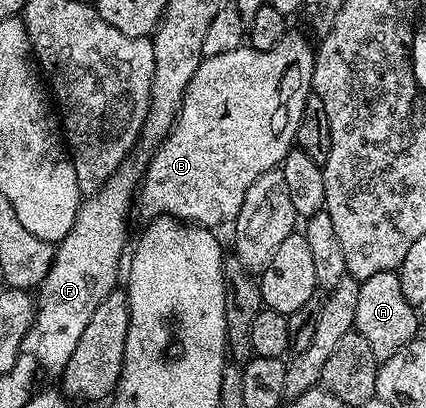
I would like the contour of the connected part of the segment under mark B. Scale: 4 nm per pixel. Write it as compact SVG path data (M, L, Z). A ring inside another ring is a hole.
M295 33L285 35L282 41L278 41L278 45L274 45L274 49L256 51L253 47L241 45L230 53L218 53L218 57L201 58L198 69L186 89L182 109L174 121L172 130L161 141L160 146L156 148L156 152L153 153L145 166L138 188L138 211L145 215L145 220L151 221L162 215L170 215L173 219L180 220L181 223L190 223L197 227L207 227L209 229L220 229L223 223L231 224L235 220L236 214L242 209L246 189L250 189L250 185L254 185L254 181L258 181L258 177L262 177L262 173L277 170L280 164L284 162L286 153L293 150L298 121L302 121L302 110L297 109L297 107L301 100L309 94L315 64L316 53L313 44L308 44L302 36L295 35Z

